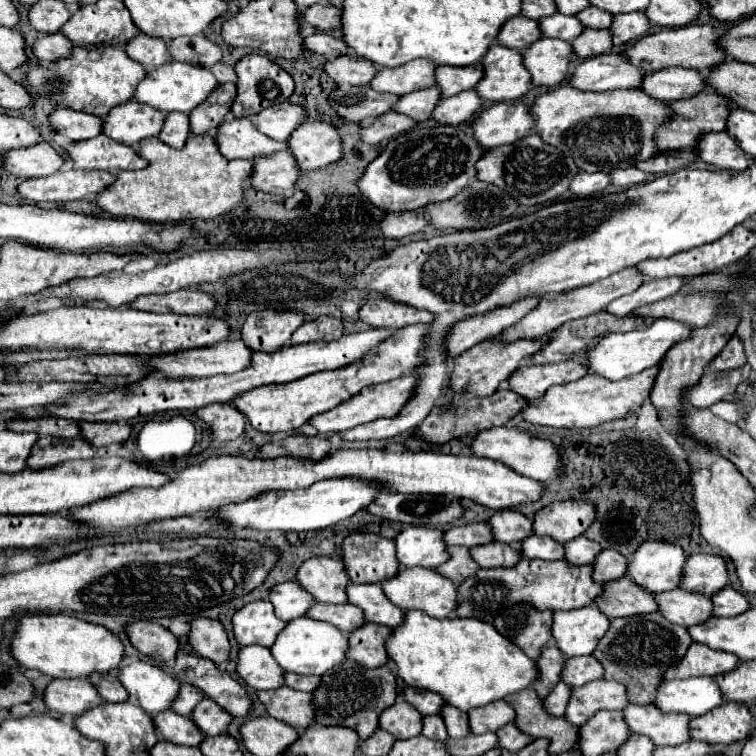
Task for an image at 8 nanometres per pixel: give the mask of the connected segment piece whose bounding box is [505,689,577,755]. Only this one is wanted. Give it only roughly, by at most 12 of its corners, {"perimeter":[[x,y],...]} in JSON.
{"perimeter":[[533,689],[505,697],[515,709],[515,727],[549,739],[547,751],[575,747],[577,727],[541,707]]}

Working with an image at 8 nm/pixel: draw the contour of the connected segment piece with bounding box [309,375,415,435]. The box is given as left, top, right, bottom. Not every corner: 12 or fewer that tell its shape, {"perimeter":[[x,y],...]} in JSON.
{"perimeter":[[415,375],[365,387],[309,423],[321,435],[395,417]]}

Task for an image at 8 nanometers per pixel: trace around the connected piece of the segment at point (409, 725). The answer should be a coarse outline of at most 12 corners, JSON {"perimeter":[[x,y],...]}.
{"perimeter":[[399,695],[379,727],[395,739],[421,733],[423,715]]}

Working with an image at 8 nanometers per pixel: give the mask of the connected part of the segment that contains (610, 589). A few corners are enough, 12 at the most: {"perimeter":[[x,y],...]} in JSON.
{"perimeter":[[629,577],[603,583],[595,605],[609,619],[657,611]]}

